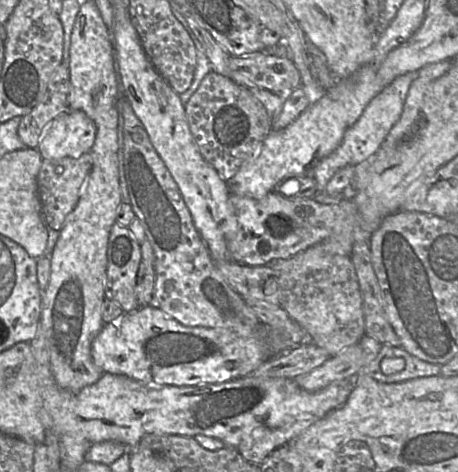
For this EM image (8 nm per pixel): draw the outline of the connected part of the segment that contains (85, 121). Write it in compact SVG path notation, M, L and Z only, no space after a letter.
M70 110L48 125L37 150L43 160L78 158L90 152L96 133L96 124L86 113Z

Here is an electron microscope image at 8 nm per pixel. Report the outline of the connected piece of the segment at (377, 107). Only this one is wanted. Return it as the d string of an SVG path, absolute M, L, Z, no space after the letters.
M418 71L400 75L370 101L355 124L345 132L343 140L337 149L317 162L314 170L316 193L324 192L329 180L340 169L369 161L376 154L392 127L400 119L409 87L418 78Z

